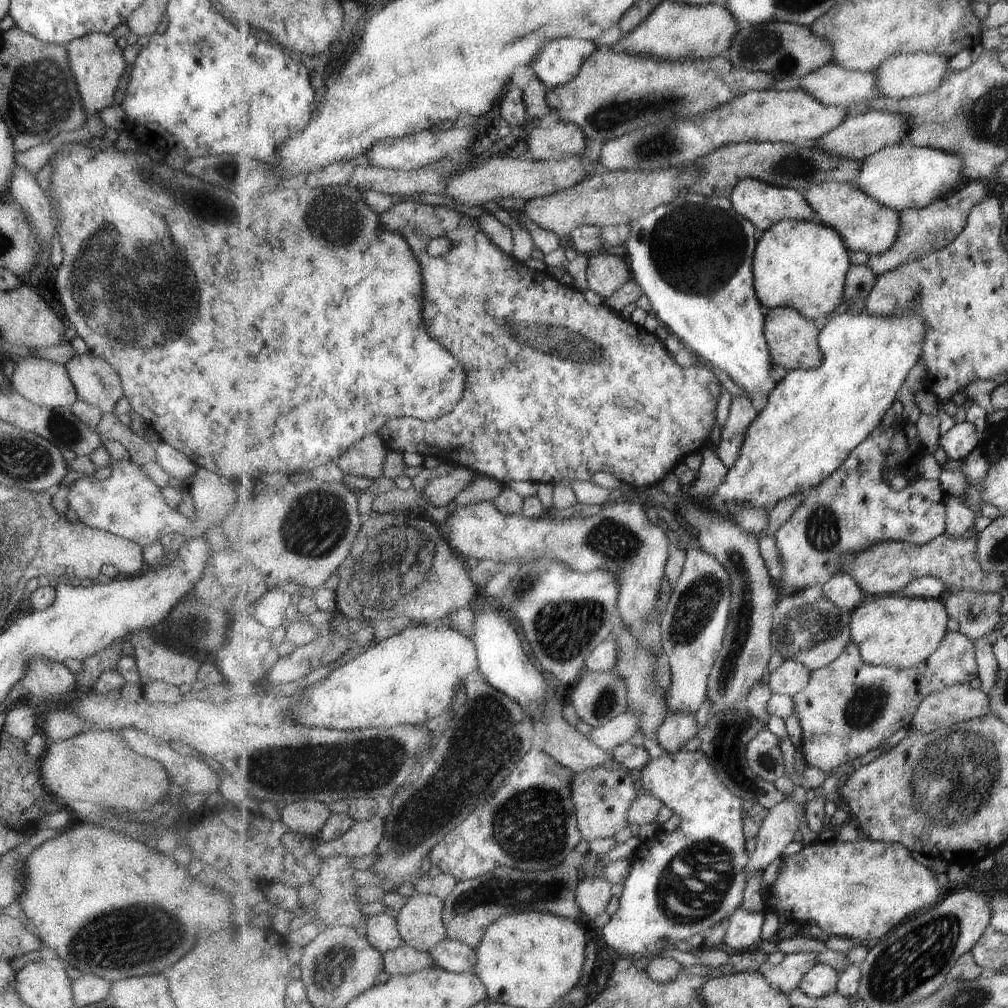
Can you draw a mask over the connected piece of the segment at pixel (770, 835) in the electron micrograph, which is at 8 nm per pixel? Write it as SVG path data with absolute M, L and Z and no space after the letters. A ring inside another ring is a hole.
M785 799L780 805L769 811L760 833L757 848L750 854L751 860L747 866L747 882L752 877L767 870L777 858L781 858L787 846L795 840L801 816L805 814L804 807L793 800Z

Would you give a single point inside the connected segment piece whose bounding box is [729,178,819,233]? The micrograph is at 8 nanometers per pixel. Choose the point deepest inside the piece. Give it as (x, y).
(765, 205)

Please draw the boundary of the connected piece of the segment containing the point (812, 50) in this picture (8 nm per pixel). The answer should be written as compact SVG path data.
M774 22L758 25L741 24L736 38L733 39L732 47L725 51L723 57L737 67L769 73L775 77L775 80L789 80L789 78L800 80L805 75L833 62L834 54L835 48L832 42L823 37L817 37L810 27L795 23Z

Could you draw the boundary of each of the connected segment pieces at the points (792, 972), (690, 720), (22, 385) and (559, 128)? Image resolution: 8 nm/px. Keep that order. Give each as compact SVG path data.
M791 953L763 965L761 971L773 988L789 994L800 986L805 975L817 964L816 954Z
M673 713L660 726L656 739L667 754L683 750L687 742L691 742L699 734L699 726L695 722L695 713Z
M47 357L16 359L9 380L11 388L34 405L70 407L77 400L64 365Z
M559 121L554 128L540 126L527 138L529 151L537 161L581 157L587 148L587 141L584 130L569 121Z

